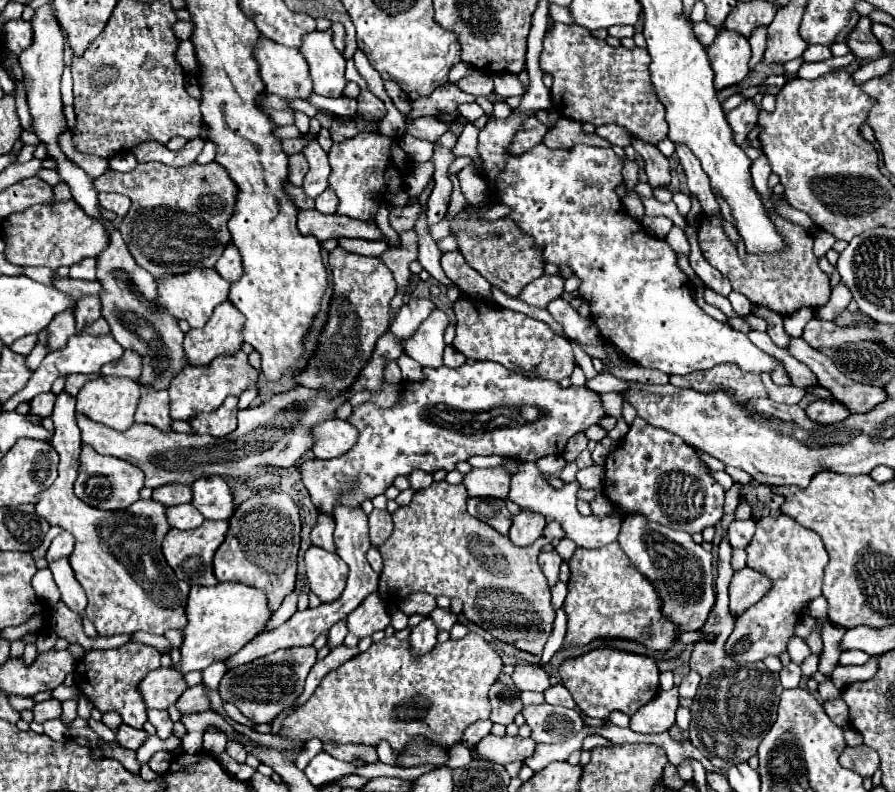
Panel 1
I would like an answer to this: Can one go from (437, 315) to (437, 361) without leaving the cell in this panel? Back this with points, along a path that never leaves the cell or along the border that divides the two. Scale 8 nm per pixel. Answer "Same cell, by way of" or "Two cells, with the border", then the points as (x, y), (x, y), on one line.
Same cell, by way of (435, 338)

